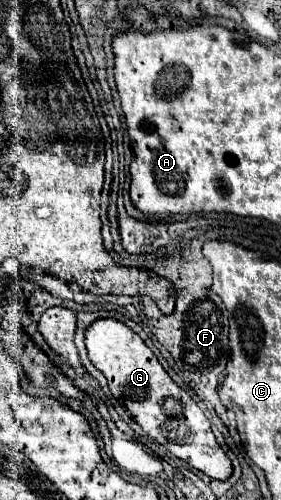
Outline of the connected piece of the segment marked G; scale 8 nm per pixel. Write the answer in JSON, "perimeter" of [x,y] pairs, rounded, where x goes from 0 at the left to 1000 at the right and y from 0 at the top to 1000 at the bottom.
{"perimeter":[[[345,638],[302,662],[302,694],[338,738],[381,754],[402,794],[452,814],[466,838],[502,850],[537,878],[587,890],[623,914],[665,922],[737,954],[779,962],[815,958],[829,934],[815,914],[765,882],[751,846],[708,810],[594,750],[544,702],[480,662],[416,638]]]}

